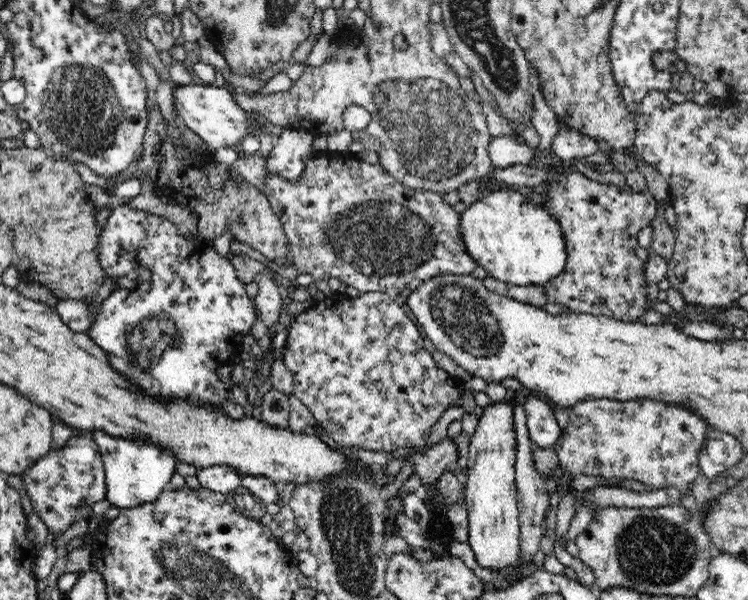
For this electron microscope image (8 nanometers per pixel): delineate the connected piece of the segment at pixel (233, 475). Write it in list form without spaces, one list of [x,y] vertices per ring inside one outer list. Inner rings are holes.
[[[214,465],[198,469],[196,474],[202,487],[230,497],[233,490],[241,485],[242,474],[230,465]]]

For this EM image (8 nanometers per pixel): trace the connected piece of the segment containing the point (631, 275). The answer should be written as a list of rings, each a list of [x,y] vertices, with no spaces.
[[[562,167],[551,175],[554,180],[537,190],[549,196],[542,207],[556,217],[562,229],[566,264],[556,278],[542,284],[548,293],[548,303],[564,304],[567,310],[638,323],[640,316],[654,303],[648,301],[644,263],[636,255],[637,234],[653,221],[656,198],[636,180],[618,190],[612,184],[589,180],[574,169]]]

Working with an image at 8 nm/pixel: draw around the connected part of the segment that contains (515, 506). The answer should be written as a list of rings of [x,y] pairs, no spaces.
[[[491,401],[484,407],[483,413],[478,420],[475,432],[470,438],[468,446],[468,479],[465,483],[465,504],[468,512],[468,531],[470,538],[468,544],[474,551],[476,562],[480,567],[496,570],[518,567],[521,564],[521,545],[520,545],[520,524],[519,524],[519,500],[517,486],[515,483],[515,460],[516,435],[513,423],[513,408],[504,403]]]

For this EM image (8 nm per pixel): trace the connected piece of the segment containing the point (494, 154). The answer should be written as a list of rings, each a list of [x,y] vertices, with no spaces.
[[[507,135],[492,137],[489,144],[491,165],[495,168],[508,168],[516,164],[532,167],[540,148],[529,147]]]

